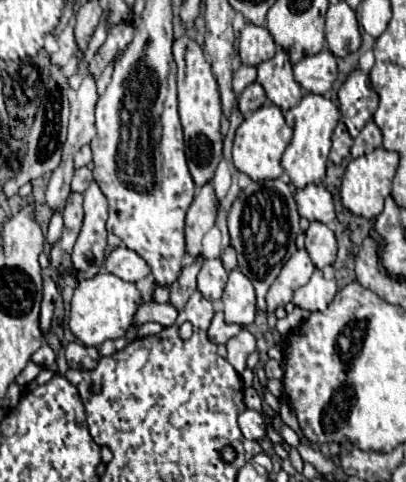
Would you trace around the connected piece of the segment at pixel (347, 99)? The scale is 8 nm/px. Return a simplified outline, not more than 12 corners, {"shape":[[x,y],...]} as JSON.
{"shape":[[355,69],[339,89],[351,137],[373,117],[369,75]]}

